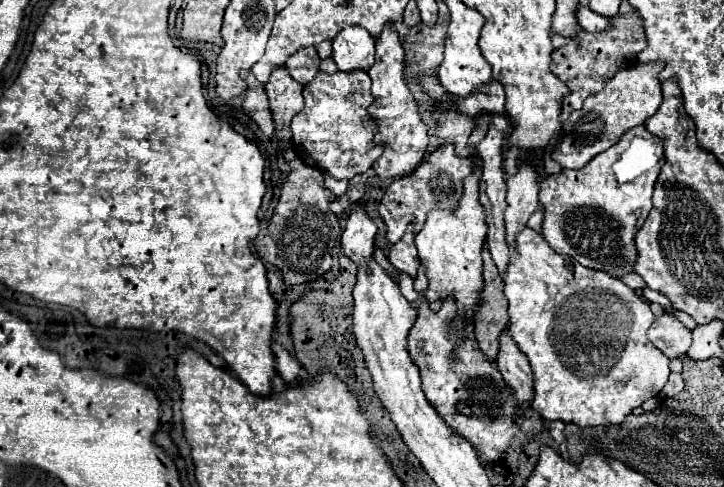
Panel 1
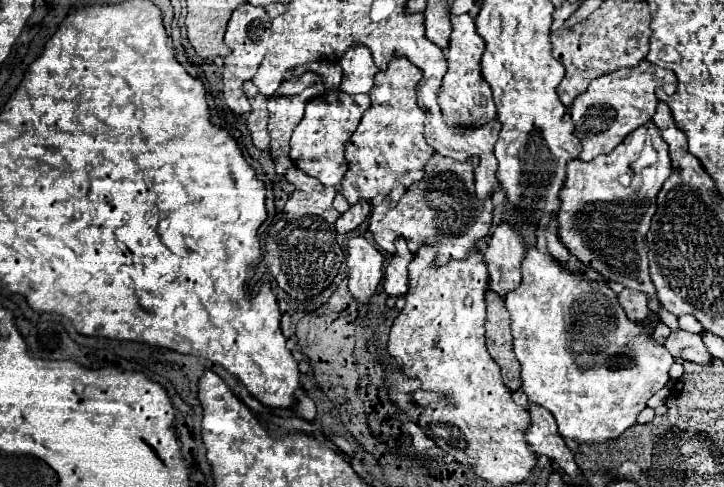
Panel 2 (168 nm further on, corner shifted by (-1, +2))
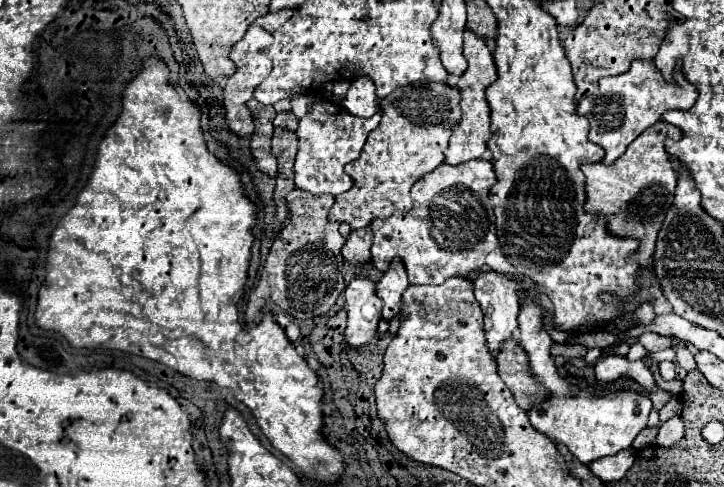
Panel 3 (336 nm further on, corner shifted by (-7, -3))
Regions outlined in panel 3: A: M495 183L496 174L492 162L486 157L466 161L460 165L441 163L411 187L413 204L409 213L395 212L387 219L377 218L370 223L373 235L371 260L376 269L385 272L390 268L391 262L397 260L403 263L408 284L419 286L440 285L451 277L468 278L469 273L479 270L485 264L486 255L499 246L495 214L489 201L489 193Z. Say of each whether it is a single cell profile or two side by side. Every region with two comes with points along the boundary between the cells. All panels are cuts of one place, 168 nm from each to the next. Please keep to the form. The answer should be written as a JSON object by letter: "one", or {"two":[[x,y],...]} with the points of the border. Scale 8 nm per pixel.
{"A":"one"}

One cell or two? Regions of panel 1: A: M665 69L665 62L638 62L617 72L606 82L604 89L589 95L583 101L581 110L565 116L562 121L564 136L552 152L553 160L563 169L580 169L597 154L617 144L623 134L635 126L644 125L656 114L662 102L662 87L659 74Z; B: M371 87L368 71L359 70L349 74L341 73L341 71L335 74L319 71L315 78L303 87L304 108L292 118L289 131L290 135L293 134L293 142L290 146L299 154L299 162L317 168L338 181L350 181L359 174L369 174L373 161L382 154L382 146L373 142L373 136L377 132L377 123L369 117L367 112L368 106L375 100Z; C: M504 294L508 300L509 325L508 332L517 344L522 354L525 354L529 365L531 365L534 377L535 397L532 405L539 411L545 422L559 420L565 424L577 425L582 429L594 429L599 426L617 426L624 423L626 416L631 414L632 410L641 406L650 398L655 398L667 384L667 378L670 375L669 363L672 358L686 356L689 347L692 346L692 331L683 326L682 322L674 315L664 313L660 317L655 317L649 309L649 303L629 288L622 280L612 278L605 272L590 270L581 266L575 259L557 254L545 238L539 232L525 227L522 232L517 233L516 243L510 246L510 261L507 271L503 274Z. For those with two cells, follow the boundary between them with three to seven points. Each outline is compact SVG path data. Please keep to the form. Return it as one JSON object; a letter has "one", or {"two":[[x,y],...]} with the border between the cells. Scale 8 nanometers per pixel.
{"A":"one","B":"one","C":{"two":[[656,318],[647,330],[647,337],[669,359]]}}

